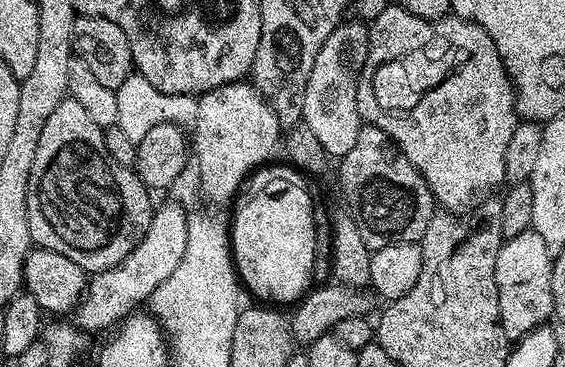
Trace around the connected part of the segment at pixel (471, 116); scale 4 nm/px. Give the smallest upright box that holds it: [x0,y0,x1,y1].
[394,32,521,212]

